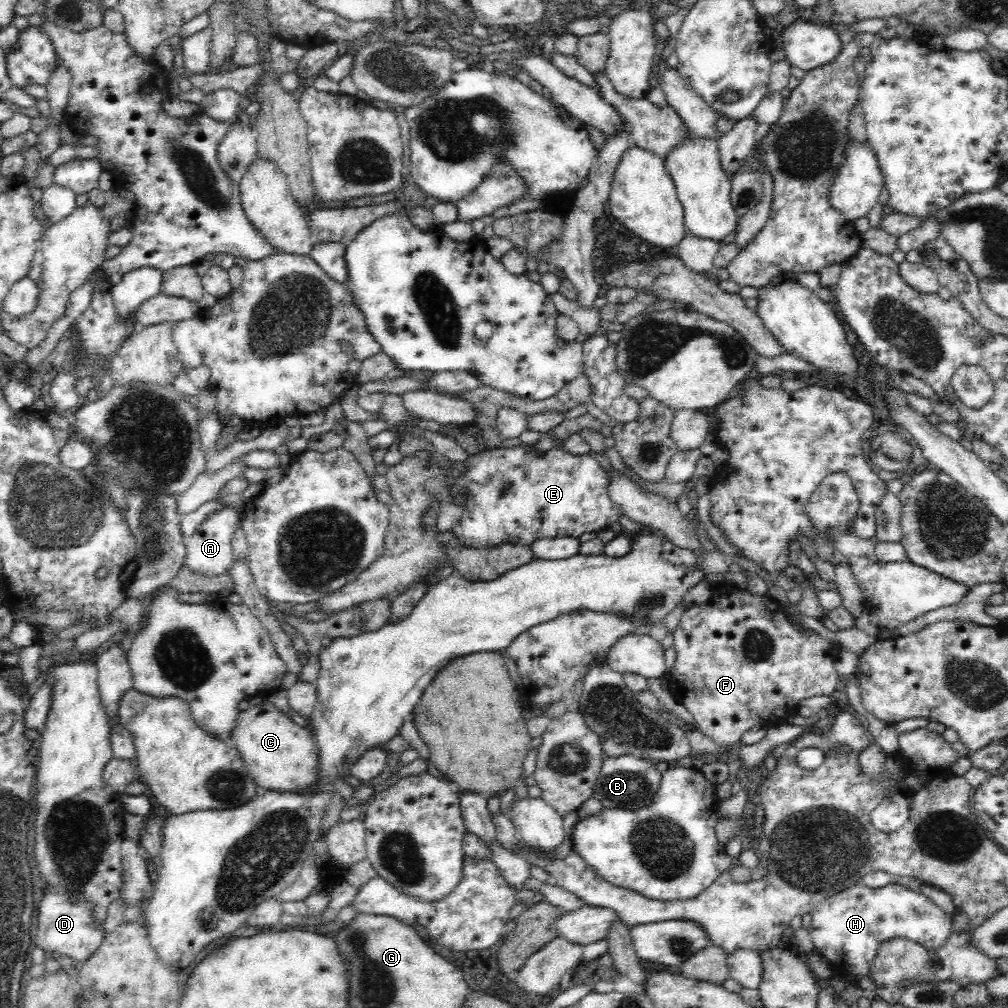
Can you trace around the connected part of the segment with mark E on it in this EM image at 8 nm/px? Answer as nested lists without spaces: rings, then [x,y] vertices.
[[[524,444],[481,451],[459,465],[459,472],[453,477],[453,486],[457,488],[457,493],[462,492],[462,488],[471,492],[469,503],[463,505],[465,511],[461,521],[452,528],[455,535],[461,538],[462,547],[494,547],[498,543],[507,543],[509,538],[519,538],[518,545],[526,546],[539,538],[578,538],[584,532],[615,527],[618,517],[623,514],[621,508],[608,498],[604,469],[588,454],[571,455],[559,444],[543,454],[537,454]]]

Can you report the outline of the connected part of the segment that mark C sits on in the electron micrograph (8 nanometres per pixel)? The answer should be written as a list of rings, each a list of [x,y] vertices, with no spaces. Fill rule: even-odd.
[[[266,700],[239,711],[229,738],[235,743],[258,789],[313,791],[317,783],[317,745],[313,734],[308,726],[298,726],[284,716],[273,703]]]

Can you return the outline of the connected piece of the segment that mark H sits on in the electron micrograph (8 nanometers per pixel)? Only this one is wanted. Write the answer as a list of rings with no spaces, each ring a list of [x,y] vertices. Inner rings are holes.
[[[898,882],[875,889],[856,884],[820,901],[810,914],[812,920],[808,930],[811,941],[822,956],[830,961],[835,976],[867,976],[869,964],[880,943],[894,937],[907,938],[926,948],[938,948],[953,925],[953,914],[942,911],[929,897]]]

